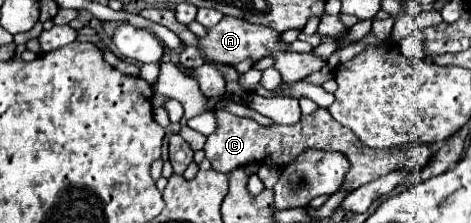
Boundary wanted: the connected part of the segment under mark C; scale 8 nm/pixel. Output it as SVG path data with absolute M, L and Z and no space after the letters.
M319 109L311 115L303 115L299 123L295 125L273 125L273 127L263 127L255 123L253 119L241 119L235 117L227 111L217 111L217 121L219 129L217 133L207 137L207 143L203 147L205 157L211 161L215 171L229 173L237 167L245 167L251 163L265 163L265 165L277 165L277 167L287 167L297 159L307 149L321 149L321 151L339 151L343 153L351 167L345 175L343 187L339 191L353 191L359 189L361 185L375 181L381 175L387 175L389 171L421 171L429 159L433 157L433 151L429 145L403 145L403 147L393 147L393 149L369 149L365 147L349 127L341 127L327 109Z

